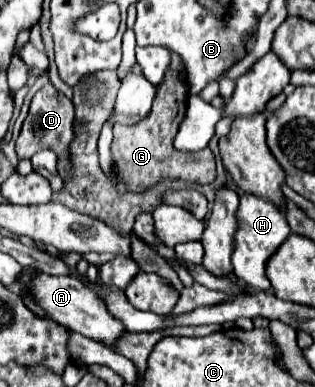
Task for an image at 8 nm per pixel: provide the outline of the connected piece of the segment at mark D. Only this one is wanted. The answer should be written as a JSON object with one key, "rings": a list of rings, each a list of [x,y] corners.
{"rings":[[[46,83],[34,97],[28,111],[28,117],[22,125],[20,137],[16,141],[16,153],[20,159],[32,159],[40,149],[52,149],[58,155],[58,175],[68,181],[72,177],[72,155],[70,145],[74,141],[74,105],[62,93],[54,89],[52,83]]]}

